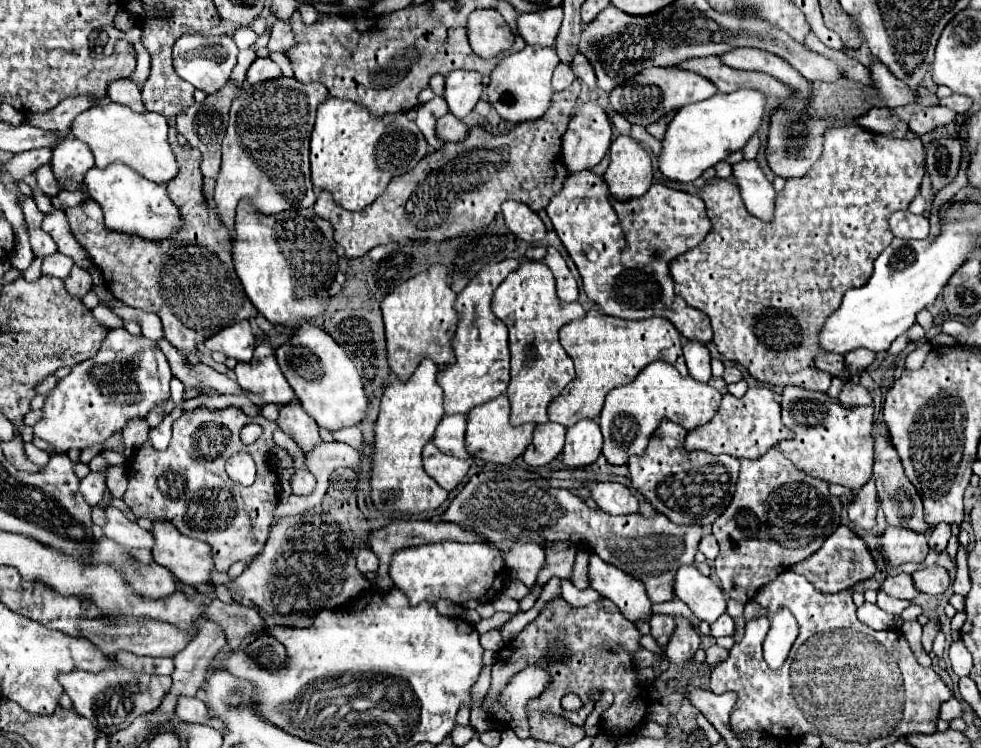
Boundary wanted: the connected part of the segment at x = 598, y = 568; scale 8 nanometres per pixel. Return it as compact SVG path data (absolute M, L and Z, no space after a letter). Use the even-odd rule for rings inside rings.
M591 554L589 558L587 576L591 588L597 590L603 598L611 600L627 620L637 622L651 616L651 602L637 578L621 572L613 564L603 562L595 554Z

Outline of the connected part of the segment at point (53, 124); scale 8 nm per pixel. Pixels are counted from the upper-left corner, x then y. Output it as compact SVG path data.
M77 96L77 98L65 98L57 108L45 112L45 114L31 114L31 124L45 128L53 134L59 136L59 142L67 136L67 130L71 126L71 122L75 120L75 116L83 110L87 110L89 106L97 104L99 98L95 96Z

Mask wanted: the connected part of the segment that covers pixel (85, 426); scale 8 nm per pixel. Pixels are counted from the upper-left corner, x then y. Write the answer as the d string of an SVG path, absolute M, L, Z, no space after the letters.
M125 328L109 330L99 352L73 366L73 372L59 380L43 406L45 418L33 426L37 438L47 440L59 452L69 448L87 448L105 442L111 434L125 428L135 416L147 412L169 398L171 368L157 342L145 336L133 336Z

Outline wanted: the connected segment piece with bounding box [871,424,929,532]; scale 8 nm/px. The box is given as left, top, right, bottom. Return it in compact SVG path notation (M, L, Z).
M875 424L871 436L875 440L875 468L873 468L873 478L875 478L875 484L877 484L877 494L881 498L881 506L883 506L887 524L911 528L915 532L929 532L929 528L927 528L927 524L923 520L923 504L921 504L921 498L919 498L915 486L909 482L909 478L903 472L903 466L901 466L901 460L897 456L897 450L891 444L891 438L889 438L889 430L885 426Z

